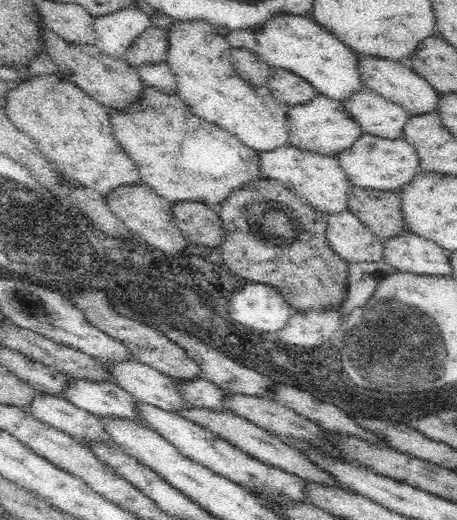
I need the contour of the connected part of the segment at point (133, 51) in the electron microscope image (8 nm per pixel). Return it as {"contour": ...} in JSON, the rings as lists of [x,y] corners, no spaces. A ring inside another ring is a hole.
{"contour":[[[149,25],[127,49],[124,59],[133,68],[166,63],[169,29]]]}

